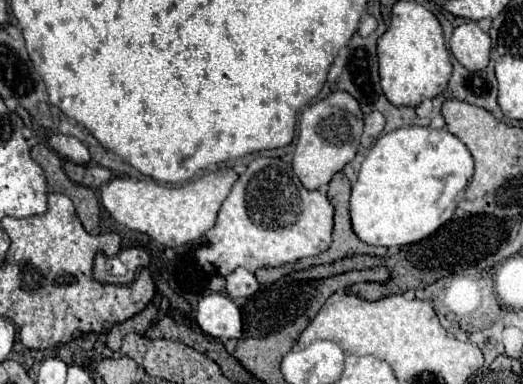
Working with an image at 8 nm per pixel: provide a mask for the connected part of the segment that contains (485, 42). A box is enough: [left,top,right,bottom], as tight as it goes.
[449,21,491,71]

